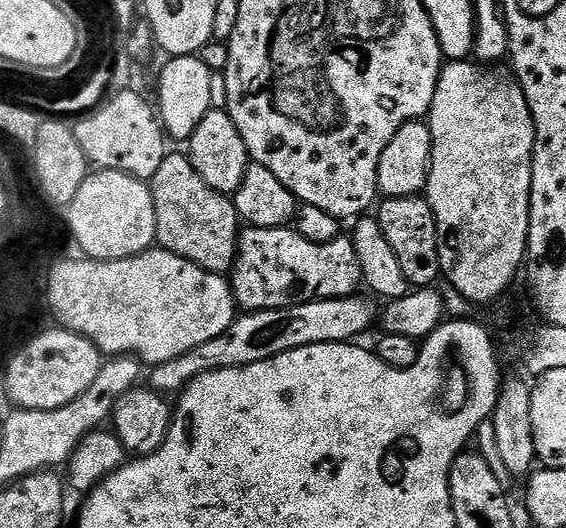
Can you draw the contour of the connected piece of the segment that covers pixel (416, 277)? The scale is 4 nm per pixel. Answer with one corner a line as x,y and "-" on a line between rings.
425,196
387,197
377,206
376,220
380,231
384,231
384,239
388,239
388,247
396,251
396,259
400,259
400,267
411,286
433,286
434,280
442,277
442,264
438,250
438,224

